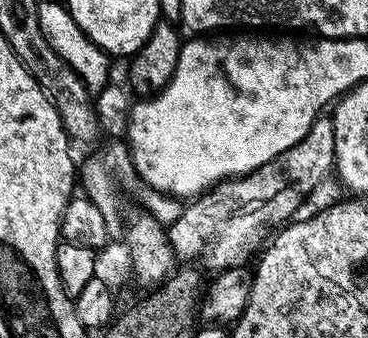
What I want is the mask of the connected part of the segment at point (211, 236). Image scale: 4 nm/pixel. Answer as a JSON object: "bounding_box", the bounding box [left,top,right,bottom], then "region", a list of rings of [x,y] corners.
{"bounding_box":[167,114,335,273],"region":[[[322,114],[303,139],[271,158],[271,162],[263,162],[263,166],[246,176],[214,184],[208,192],[190,199],[182,207],[179,218],[167,228],[174,257],[181,262],[197,262],[201,256],[200,263],[206,269],[213,268],[214,273],[236,269],[256,246],[256,232],[263,231],[265,224],[272,222],[277,200],[311,195],[320,186],[321,179],[334,168],[335,126],[328,115]]]}

